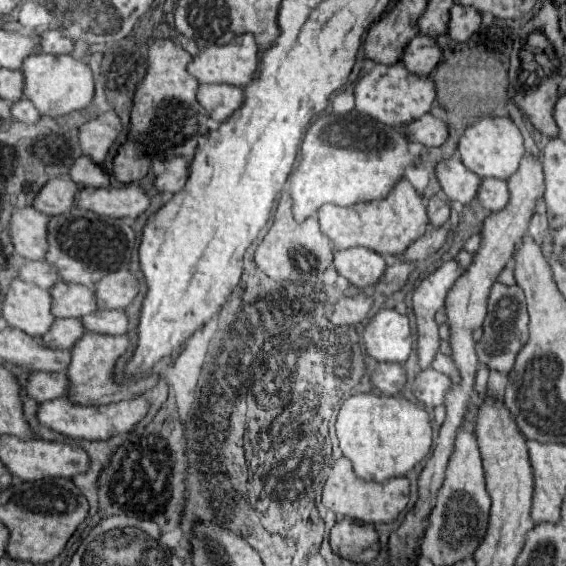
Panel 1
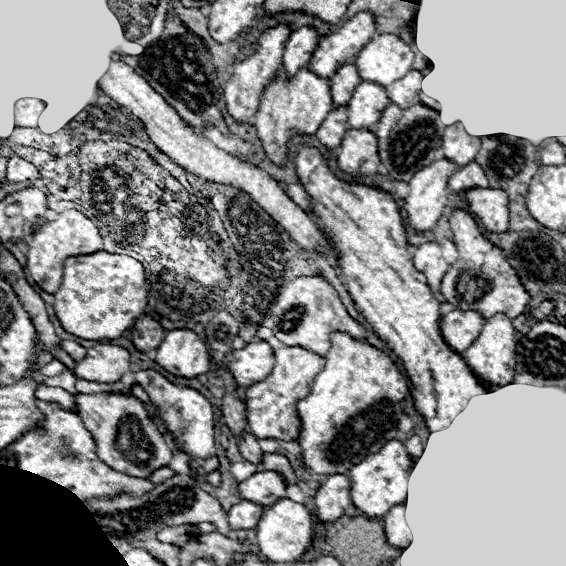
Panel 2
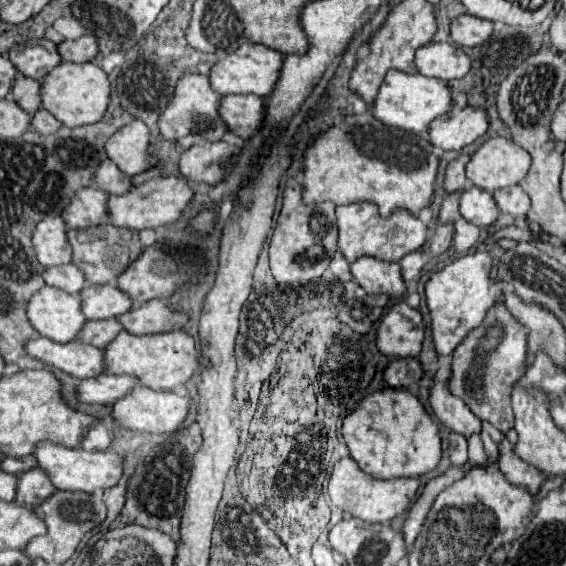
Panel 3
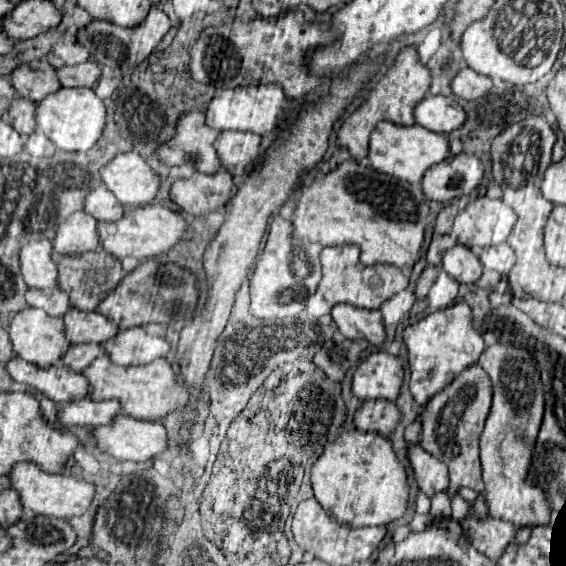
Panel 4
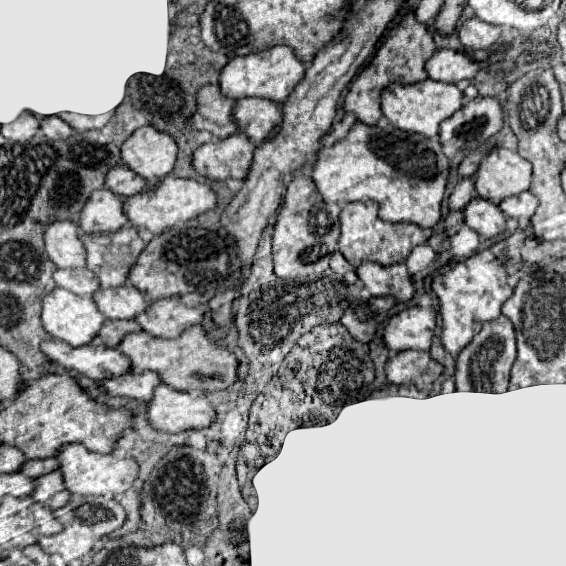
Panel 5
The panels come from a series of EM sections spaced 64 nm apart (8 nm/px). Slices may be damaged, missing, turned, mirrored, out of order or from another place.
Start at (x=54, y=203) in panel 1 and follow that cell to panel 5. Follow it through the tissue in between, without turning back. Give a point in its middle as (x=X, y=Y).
(x=104, y=214)

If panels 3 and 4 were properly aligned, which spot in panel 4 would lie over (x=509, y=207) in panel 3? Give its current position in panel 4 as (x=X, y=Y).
(x=491, y=261)

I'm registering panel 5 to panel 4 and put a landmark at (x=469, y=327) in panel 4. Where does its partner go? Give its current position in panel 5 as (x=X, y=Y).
(x=492, y=274)

